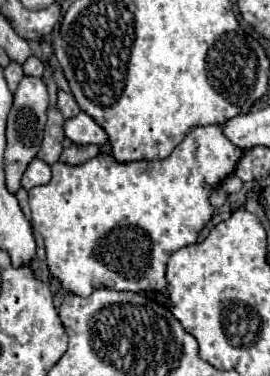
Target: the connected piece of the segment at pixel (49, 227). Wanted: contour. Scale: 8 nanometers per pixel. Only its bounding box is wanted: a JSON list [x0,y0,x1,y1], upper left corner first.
[29,124,243,296]

